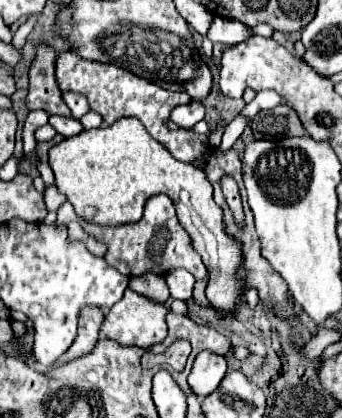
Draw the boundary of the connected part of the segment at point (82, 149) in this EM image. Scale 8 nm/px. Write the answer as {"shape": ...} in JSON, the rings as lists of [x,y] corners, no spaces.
{"shape":[[[120,118],[112,126],[100,126],[96,130],[84,130],[80,136],[72,136],[62,140],[50,150],[50,166],[56,176],[58,190],[72,202],[76,212],[84,219],[102,224],[102,226],[118,226],[128,222],[138,222],[143,216],[144,202],[146,198],[164,192],[172,198],[180,224],[188,232],[194,250],[200,254],[202,262],[208,268],[208,286],[206,286],[206,298],[210,306],[222,316],[234,316],[236,308],[244,300],[244,278],[240,276],[240,268],[244,262],[242,254],[242,242],[226,234],[224,230],[224,214],[222,208],[212,198],[212,184],[206,178],[206,172],[202,168],[196,168],[192,164],[184,164],[176,160],[158,140],[154,140],[144,124],[138,118]]]}

